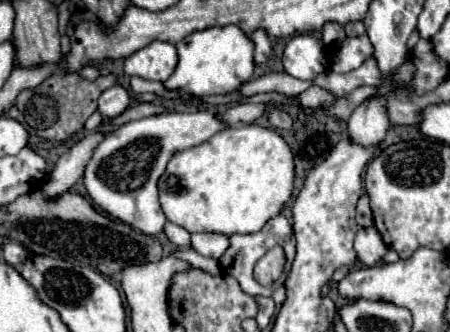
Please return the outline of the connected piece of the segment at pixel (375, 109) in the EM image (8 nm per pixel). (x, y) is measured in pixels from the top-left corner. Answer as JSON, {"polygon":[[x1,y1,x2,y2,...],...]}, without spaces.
{"polygon":[[368,99,354,109,348,119,348,135,354,143,360,145,378,145,388,131,388,115,380,103,368,103]]}

